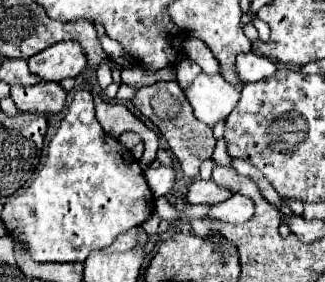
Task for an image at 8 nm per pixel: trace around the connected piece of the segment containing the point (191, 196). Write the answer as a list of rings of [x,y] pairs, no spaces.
[[[199,179],[199,181],[193,181],[189,191],[187,191],[187,201],[191,205],[199,205],[199,203],[209,203],[209,205],[215,205],[215,203],[221,203],[223,199],[229,199],[233,193],[227,191],[225,187],[219,187],[213,179]]]

